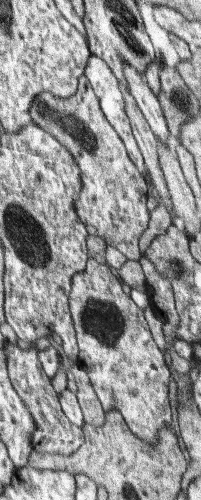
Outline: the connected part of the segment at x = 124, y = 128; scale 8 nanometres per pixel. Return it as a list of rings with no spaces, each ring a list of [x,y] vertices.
[[[91,56],[85,67],[85,77],[93,87],[93,91],[100,100],[101,111],[105,113],[107,120],[116,129],[125,148],[136,167],[142,170],[142,174],[149,173],[146,168],[141,149],[133,137],[132,121],[125,111],[125,99],[122,96],[117,77],[106,60]]]

